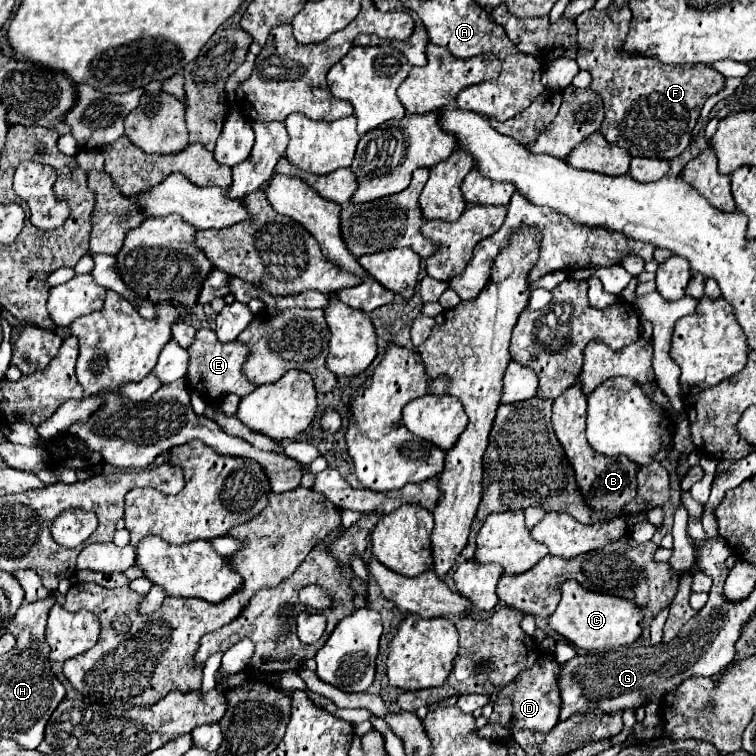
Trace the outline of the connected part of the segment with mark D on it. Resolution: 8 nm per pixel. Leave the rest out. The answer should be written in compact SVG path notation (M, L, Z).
M538 650L538 660L532 668L520 672L520 678L516 678L512 684L504 686L504 690L496 696L496 706L490 716L490 722L498 722L510 732L514 730L540 730L548 732L556 726L560 716L560 664L550 652Z

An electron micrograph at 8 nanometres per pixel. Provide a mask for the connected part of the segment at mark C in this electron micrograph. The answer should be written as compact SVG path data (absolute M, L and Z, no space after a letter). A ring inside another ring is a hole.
M566 580L562 584L562 600L556 612L548 618L552 630L562 634L572 646L586 652L612 650L618 646L632 644L642 634L642 622L644 622L644 614L634 602L608 594L590 592L582 588L576 580Z

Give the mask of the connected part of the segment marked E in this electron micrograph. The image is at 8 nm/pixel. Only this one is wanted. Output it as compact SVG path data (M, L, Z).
M198 330L194 344L188 348L190 352L190 366L188 366L188 382L192 390L200 392L206 400L218 402L224 394L234 392L234 394L248 394L256 388L256 384L248 382L244 376L244 360L248 358L248 344L244 342L228 342L222 344L212 330Z

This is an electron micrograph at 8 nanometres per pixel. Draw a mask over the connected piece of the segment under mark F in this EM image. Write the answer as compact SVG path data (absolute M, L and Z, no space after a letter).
M610 4L606 10L598 12L594 8L582 12L576 18L578 26L578 56L576 62L580 70L588 70L592 74L592 90L600 94L606 110L606 118L602 122L602 136L610 144L618 144L620 148L626 148L630 156L644 156L644 158L664 158L672 160L680 156L692 142L692 130L696 126L696 120L700 118L700 110L706 98L718 94L724 86L724 76L712 70L704 64L684 63L680 65L668 65L644 56L628 56L624 54L622 42L630 30L630 18L632 12L626 4L616 6Z

